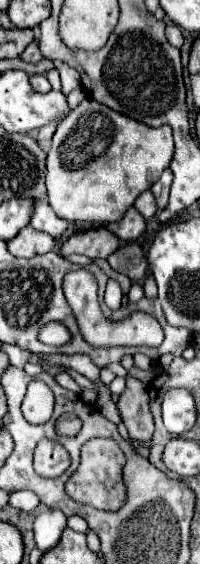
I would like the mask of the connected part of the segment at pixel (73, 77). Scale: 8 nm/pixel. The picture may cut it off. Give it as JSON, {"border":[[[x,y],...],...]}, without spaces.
{"border":[[[56,60],[54,64],[56,64],[56,70],[60,72],[60,78],[62,78],[62,92],[68,96],[74,88],[80,86],[80,74],[72,66],[68,66],[60,60]]]}

